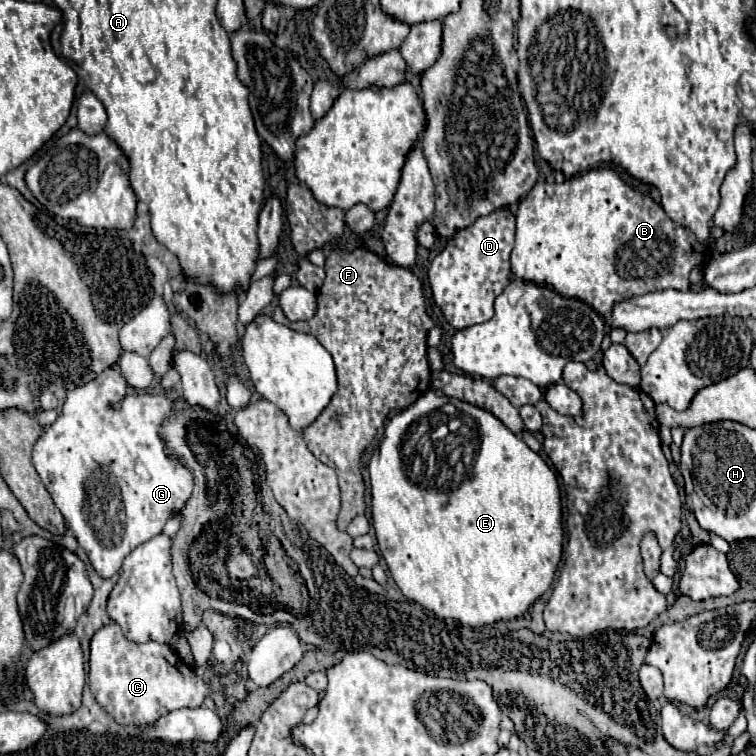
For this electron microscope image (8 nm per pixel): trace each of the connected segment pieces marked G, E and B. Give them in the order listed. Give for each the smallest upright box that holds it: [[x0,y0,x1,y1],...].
[[32,368,192,578],[370,390,562,628],[510,168,706,318]]

